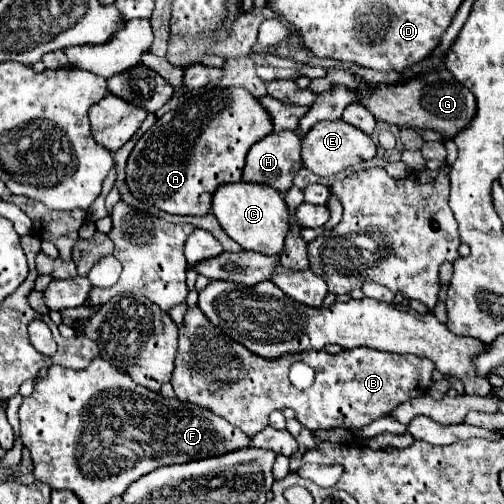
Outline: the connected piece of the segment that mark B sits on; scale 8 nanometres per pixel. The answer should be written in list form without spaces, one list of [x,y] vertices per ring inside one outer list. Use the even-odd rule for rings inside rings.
[[[199,307],[187,309],[183,327],[179,329],[179,351],[175,361],[175,377],[171,379],[173,391],[179,401],[193,403],[199,407],[209,409],[211,413],[227,419],[231,425],[239,427],[247,435],[255,435],[263,431],[269,425],[269,413],[277,411],[281,407],[291,407],[297,411],[299,423],[305,425],[311,431],[323,429],[331,431],[335,427],[343,429],[359,429],[369,425],[381,415],[391,413],[397,405],[425,395],[427,387],[431,385],[431,371],[435,369],[435,363],[427,357],[419,355],[397,355],[397,353],[379,353],[373,349],[353,349],[353,351],[341,351],[339,355],[329,353],[299,353],[295,357],[279,357],[275,361],[263,361],[261,357],[255,357],[251,351],[243,349],[237,341],[231,341],[221,329],[211,325],[207,317],[201,313]],[[293,361],[305,361],[315,371],[315,383],[299,391],[289,383],[289,367]]]

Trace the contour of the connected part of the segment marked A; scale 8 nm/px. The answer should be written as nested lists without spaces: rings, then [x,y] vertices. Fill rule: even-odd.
[[[209,89],[203,95],[187,99],[175,111],[165,113],[135,143],[125,167],[125,183],[135,199],[147,201],[169,215],[205,215],[211,209],[213,191],[221,183],[241,179],[247,151],[271,131],[271,121],[263,113],[259,99],[251,97],[245,89]]]

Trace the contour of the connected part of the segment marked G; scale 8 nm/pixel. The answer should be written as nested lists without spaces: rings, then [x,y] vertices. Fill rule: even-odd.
[[[441,67],[439,71],[425,73],[423,81],[411,79],[411,81],[397,83],[397,85],[383,85],[383,83],[373,85],[373,83],[367,83],[361,77],[353,75],[351,71],[329,69],[325,77],[311,79],[309,91],[319,95],[323,91],[329,91],[335,85],[347,85],[351,89],[357,89],[361,105],[365,105],[377,121],[385,121],[385,123],[391,123],[397,127],[435,129],[435,131],[441,131],[445,137],[451,137],[451,135],[455,135],[455,131],[463,129],[475,115],[475,97],[471,97],[471,91],[463,89],[463,85],[459,85],[451,77],[451,71],[445,67]],[[421,89],[423,89],[423,107],[421,107]]]

